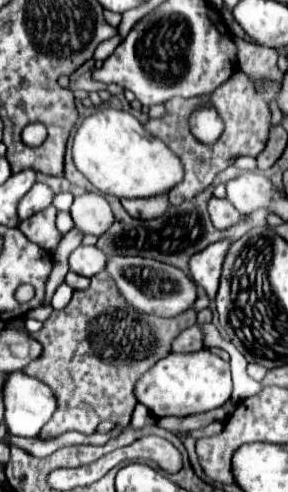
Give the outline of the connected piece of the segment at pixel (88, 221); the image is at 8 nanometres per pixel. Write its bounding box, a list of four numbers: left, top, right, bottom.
[70,192,114,236]

